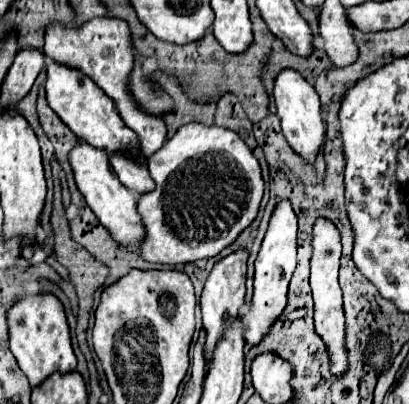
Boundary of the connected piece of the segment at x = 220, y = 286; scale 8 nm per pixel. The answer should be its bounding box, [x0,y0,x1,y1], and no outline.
[200,249,248,361]

